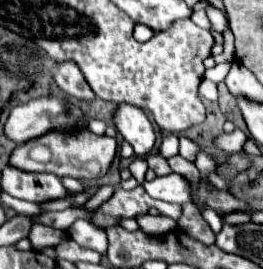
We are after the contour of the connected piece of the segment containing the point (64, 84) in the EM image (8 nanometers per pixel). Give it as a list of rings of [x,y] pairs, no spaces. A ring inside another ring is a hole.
[[[72,61],[56,65],[54,81],[72,99],[80,99],[80,101],[94,101],[96,99],[96,95],[92,93],[90,85],[84,79],[84,75],[80,73],[80,69]]]

